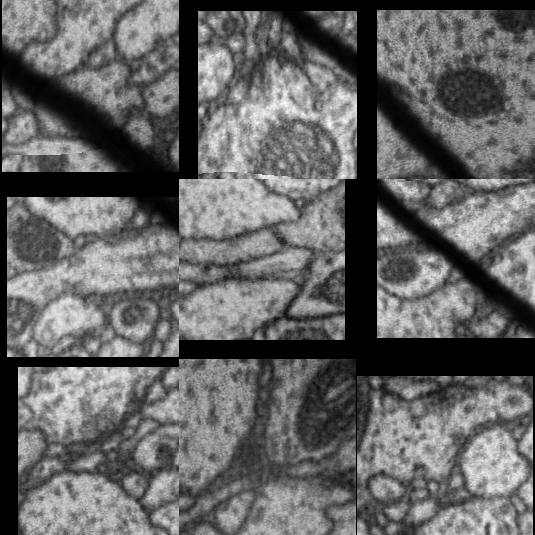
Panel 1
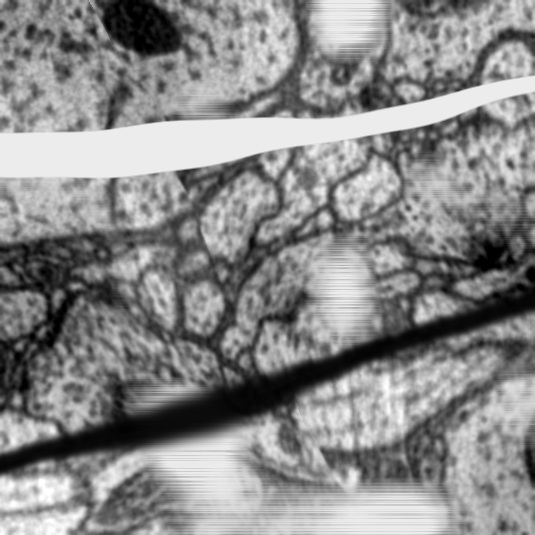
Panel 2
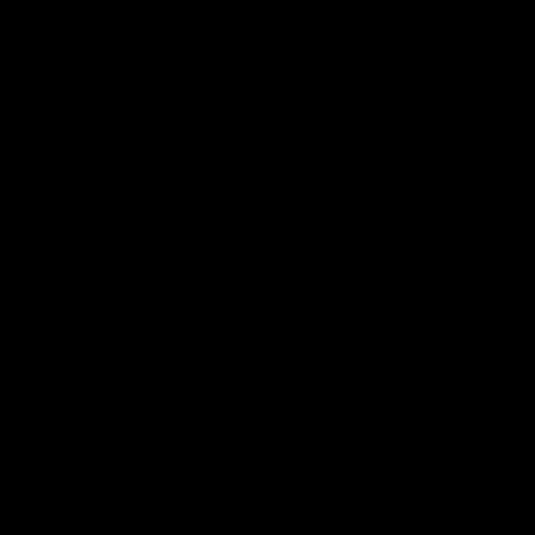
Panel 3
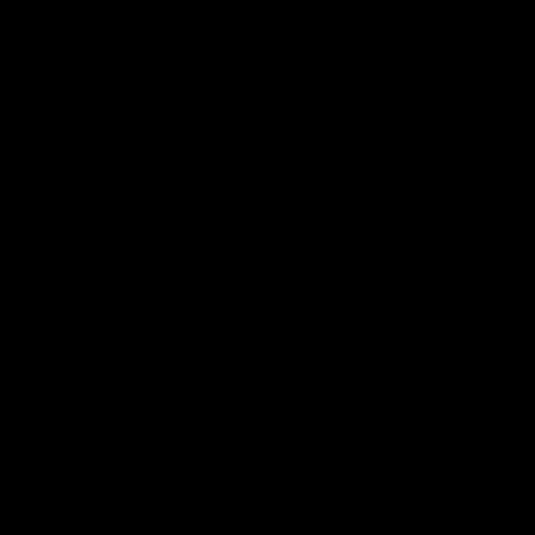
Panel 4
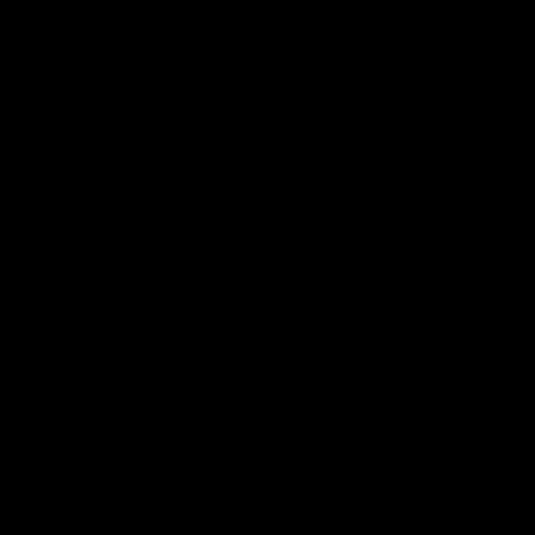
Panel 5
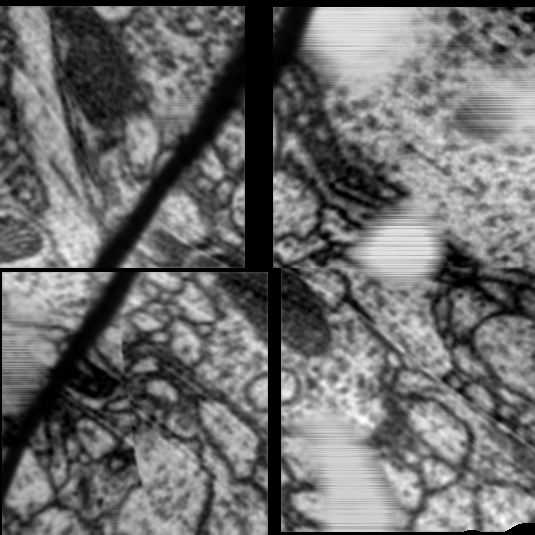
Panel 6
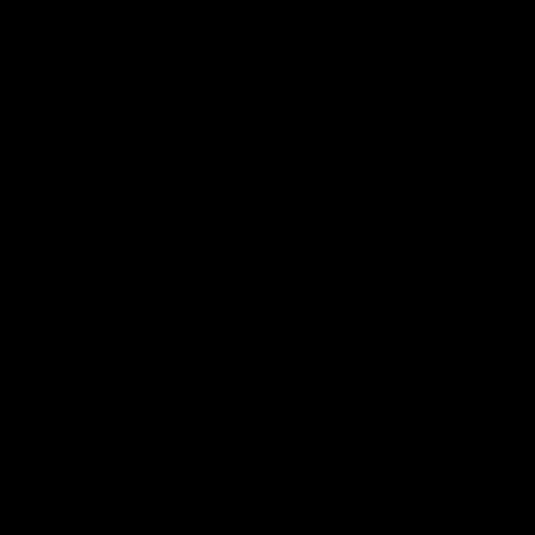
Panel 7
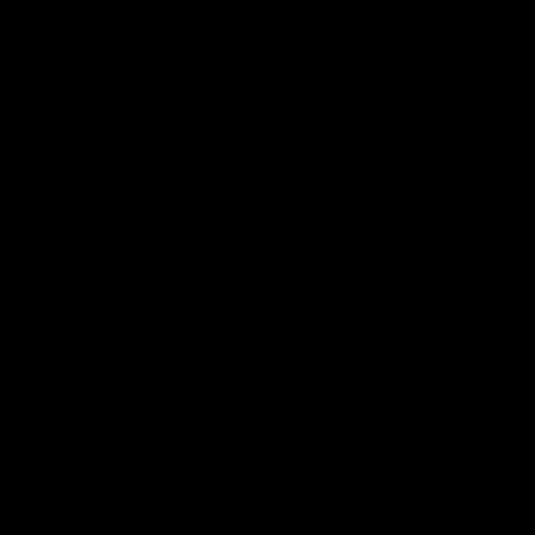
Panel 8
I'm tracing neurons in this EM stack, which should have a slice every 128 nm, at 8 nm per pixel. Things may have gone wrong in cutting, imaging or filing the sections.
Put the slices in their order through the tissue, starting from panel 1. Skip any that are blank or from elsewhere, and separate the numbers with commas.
1, 2, 6

